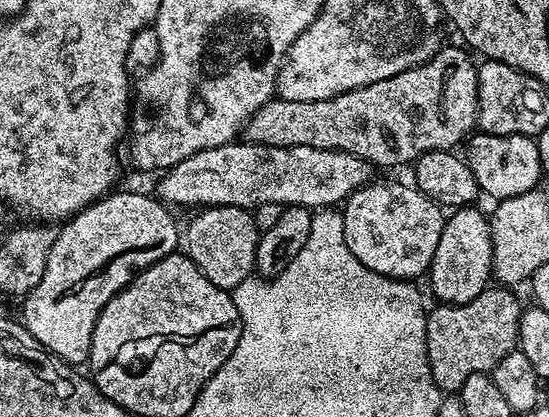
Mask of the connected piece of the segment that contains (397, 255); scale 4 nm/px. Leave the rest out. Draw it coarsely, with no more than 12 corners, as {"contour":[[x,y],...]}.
{"contour":[[371,181],[340,207],[360,265],[429,272],[444,211],[417,187]]}

